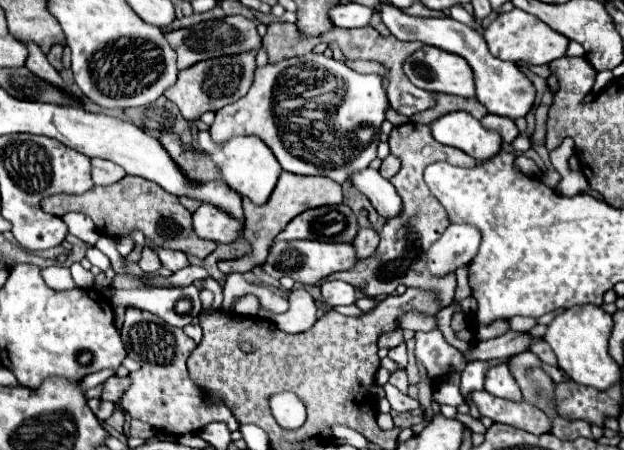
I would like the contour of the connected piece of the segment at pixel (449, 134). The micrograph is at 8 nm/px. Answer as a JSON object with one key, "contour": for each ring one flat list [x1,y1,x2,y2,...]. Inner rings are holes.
{"contour":[[454,111,436,119,430,129,438,143,456,147,476,161,488,161,502,149,502,137,496,131,484,129,480,121,466,111]]}

